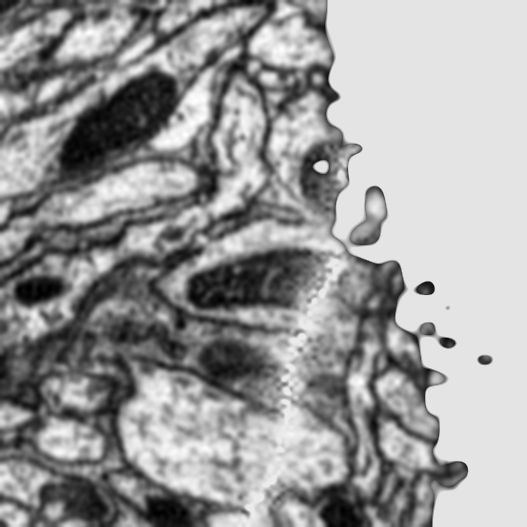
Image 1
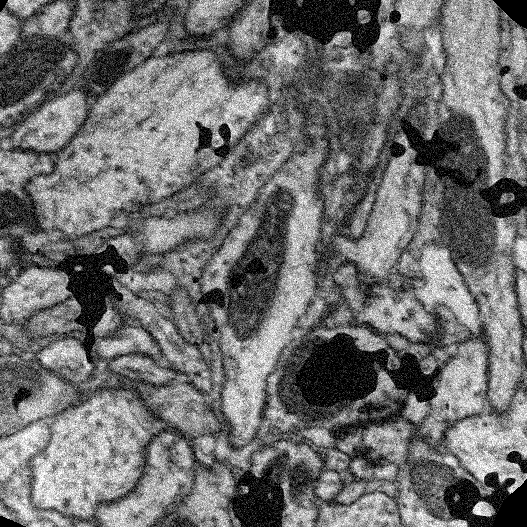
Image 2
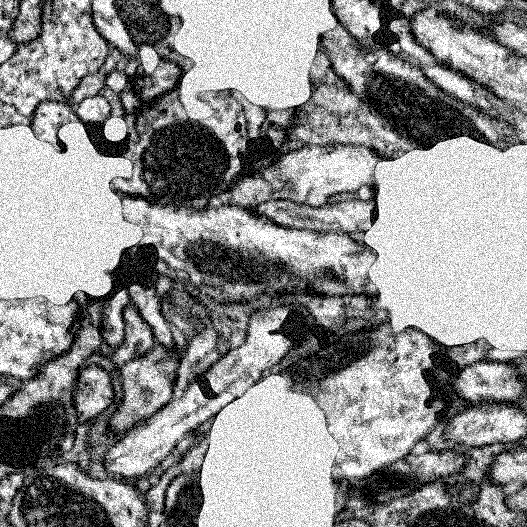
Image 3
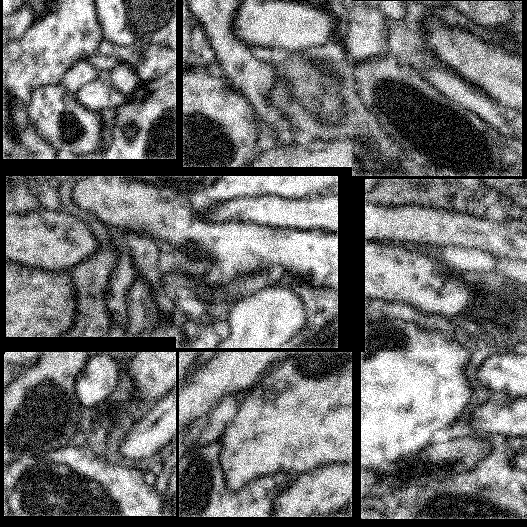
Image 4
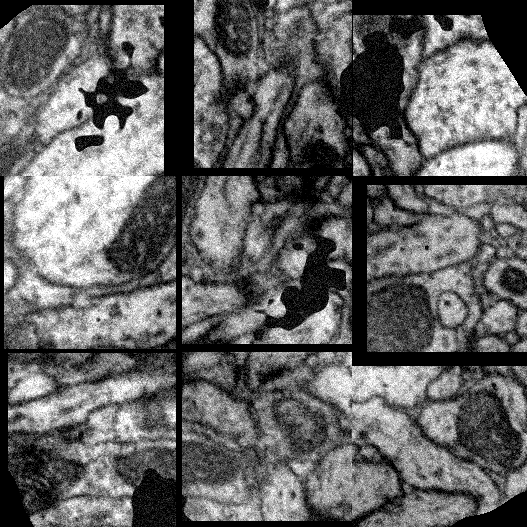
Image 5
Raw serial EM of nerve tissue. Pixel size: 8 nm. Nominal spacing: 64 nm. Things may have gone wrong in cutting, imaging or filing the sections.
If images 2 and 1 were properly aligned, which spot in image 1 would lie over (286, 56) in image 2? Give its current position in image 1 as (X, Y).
(65, 351)

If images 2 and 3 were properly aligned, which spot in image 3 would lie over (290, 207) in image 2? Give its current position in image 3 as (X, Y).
(325, 266)

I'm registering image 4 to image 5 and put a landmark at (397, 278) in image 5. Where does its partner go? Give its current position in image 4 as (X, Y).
(167, 185)

